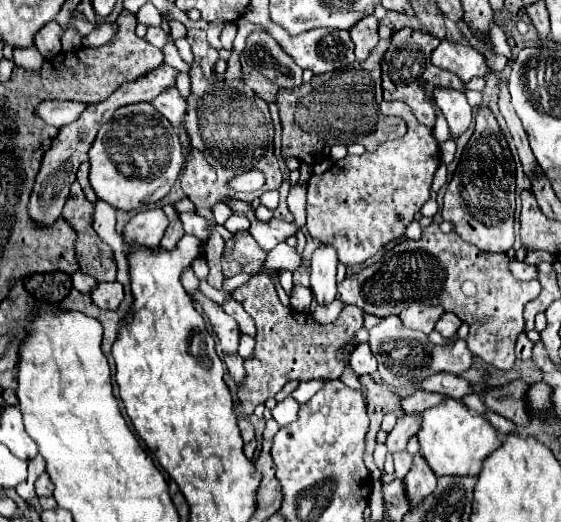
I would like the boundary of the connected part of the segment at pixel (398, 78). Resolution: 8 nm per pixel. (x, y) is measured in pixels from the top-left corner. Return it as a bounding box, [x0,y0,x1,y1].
[381,29,463,127]

